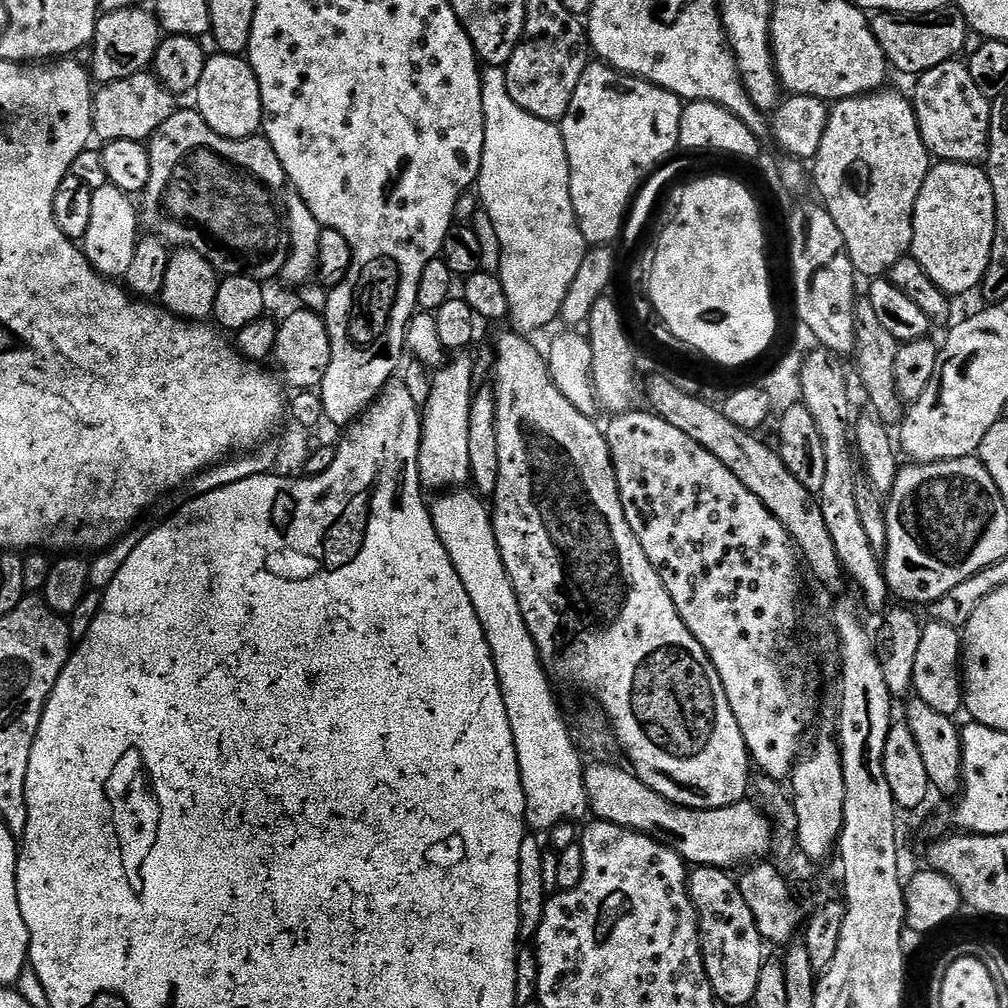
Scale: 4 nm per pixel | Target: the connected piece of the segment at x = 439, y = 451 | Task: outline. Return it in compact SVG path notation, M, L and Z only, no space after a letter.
M468 354L449 359L435 369L428 401L422 404L422 438L420 439L420 482L425 489L456 490L471 481L470 474L470 406L472 388L472 360Z

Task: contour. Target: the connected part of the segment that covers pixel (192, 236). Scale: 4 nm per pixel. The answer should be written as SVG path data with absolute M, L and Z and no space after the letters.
M188 106L188 108L181 107L173 116L166 118L166 122L162 122L162 126L158 126L158 130L152 135L151 140L147 141L147 146L150 154L150 182L146 182L146 190L138 200L138 220L145 233L160 237L165 244L173 249L189 248L202 254L202 258L206 258L210 262L210 266L215 268L221 277L245 276L261 282L268 282L271 276L279 277L283 273L290 247L286 223L286 191L284 192L286 177L282 170L282 162L278 162L278 154L274 154L274 146L270 146L270 142L265 140L263 135L257 134L241 140L231 140L210 130L206 118L202 118L202 114L196 111L195 107Z

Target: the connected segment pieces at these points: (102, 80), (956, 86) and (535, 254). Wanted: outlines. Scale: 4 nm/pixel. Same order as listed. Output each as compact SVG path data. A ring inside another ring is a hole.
M143 6L117 12L104 12L97 19L96 33L90 45L90 53L92 52L90 75L93 81L97 85L109 84L122 78L130 78L130 74L151 69L161 39L162 29L159 20Z
M963 59L947 60L934 70L915 77L916 93L911 93L922 142L937 161L949 164L976 164L988 154L992 101L981 94Z
M485 67L481 73L482 84L482 108L484 110L484 149L482 150L482 166L478 181L478 200L483 211L490 214L490 222L494 222L494 230L498 230L498 242L500 243L500 270L499 277L502 282L502 290L506 290L506 302L508 303L508 320L511 327L521 334L533 334L540 332L547 324L557 323L561 319L560 311L570 290L570 284L577 277L578 268L582 264L586 245L584 235L580 227L576 225L574 206L570 202L570 162L566 158L566 146L560 133L559 123L551 124L542 118L534 118L534 114L526 114L522 106L518 106L506 90L506 74L504 68Z

